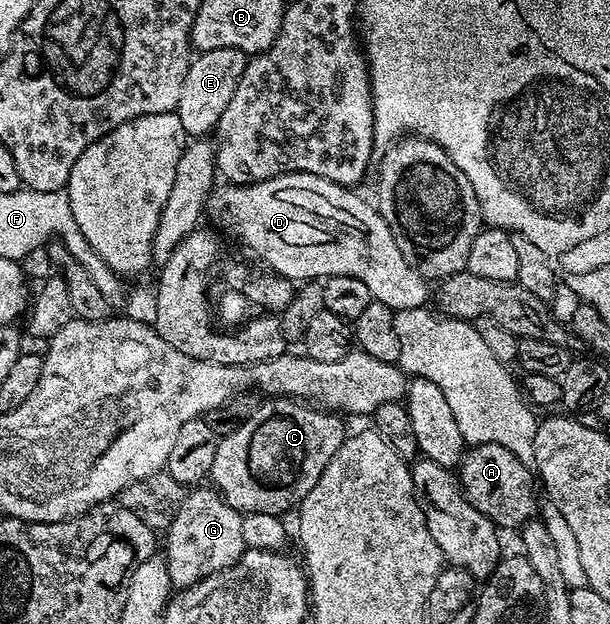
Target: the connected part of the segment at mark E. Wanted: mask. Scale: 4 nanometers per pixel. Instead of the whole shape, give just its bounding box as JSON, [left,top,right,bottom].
[175,47,246,137]

